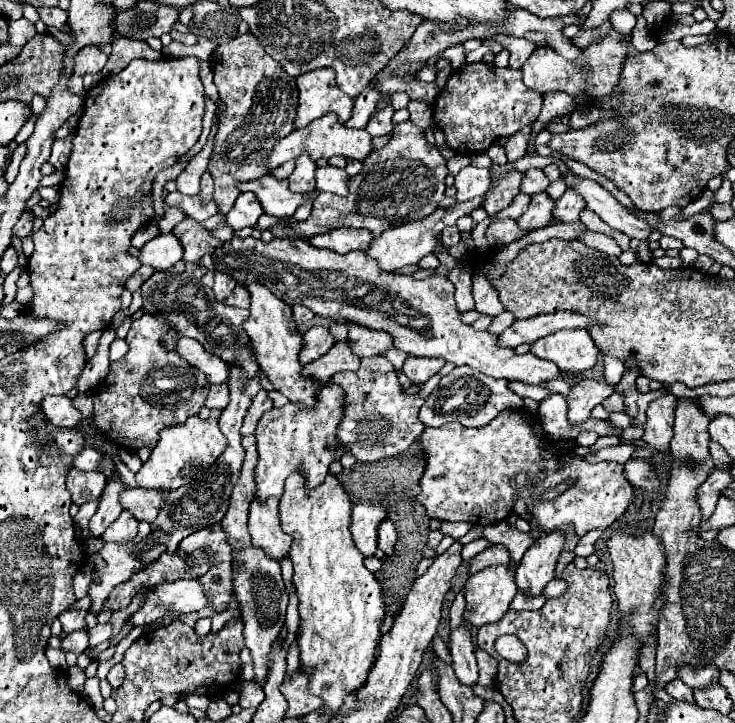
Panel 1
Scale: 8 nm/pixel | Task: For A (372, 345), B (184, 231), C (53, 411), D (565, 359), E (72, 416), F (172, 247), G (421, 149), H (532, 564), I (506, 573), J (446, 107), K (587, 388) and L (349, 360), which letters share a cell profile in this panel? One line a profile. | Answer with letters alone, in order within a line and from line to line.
A
B
C E
D
F
G
H
I
J
K
L

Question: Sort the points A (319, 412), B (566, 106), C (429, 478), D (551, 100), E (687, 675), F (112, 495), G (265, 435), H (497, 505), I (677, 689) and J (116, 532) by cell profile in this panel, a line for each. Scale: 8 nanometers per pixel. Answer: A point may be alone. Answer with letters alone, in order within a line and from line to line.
A G
B D
C H
E
F
I
J

